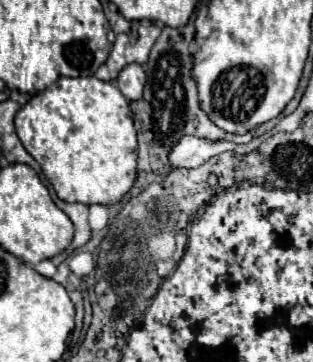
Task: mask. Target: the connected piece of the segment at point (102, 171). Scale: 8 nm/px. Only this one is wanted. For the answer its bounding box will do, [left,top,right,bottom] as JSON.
[16,77,136,205]

